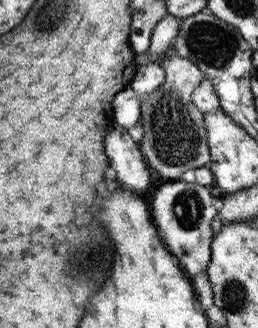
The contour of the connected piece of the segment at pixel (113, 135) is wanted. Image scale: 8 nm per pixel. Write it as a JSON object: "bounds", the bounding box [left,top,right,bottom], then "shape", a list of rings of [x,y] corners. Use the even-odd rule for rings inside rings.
{"bounds":[108,124,150,194],"shape":[[[118,124],[108,130],[108,156],[112,156],[112,168],[124,188],[138,194],[150,188],[150,172],[144,164],[145,156],[140,154],[138,144],[130,138],[130,134]]]}

